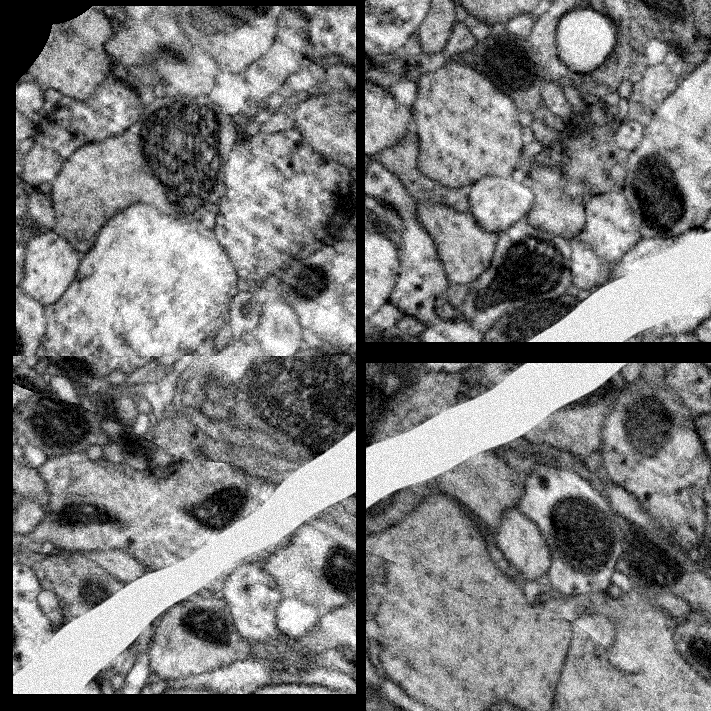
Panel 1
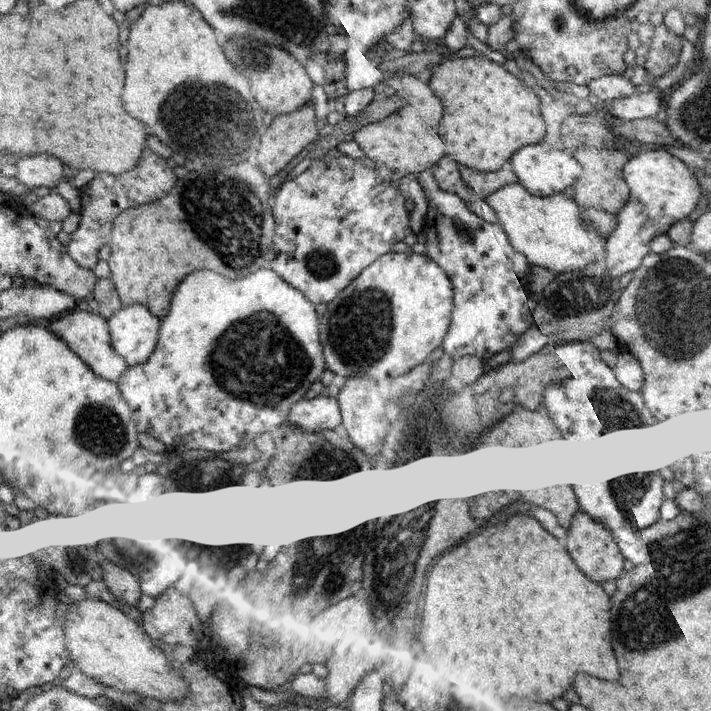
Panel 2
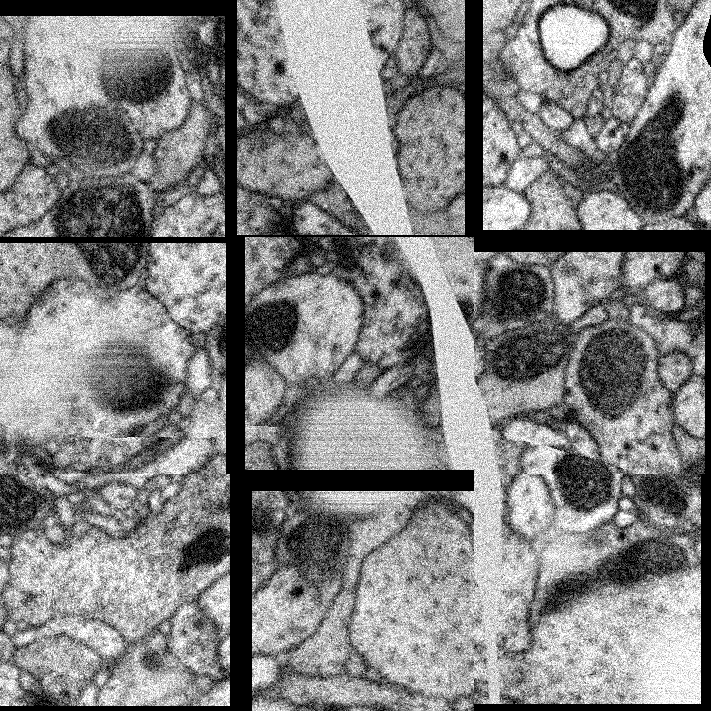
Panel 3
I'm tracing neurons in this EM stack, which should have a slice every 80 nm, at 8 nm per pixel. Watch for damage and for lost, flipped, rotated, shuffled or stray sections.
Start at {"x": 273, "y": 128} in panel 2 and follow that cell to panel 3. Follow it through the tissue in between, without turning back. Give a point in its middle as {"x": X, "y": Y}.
{"x": 177, "y": 153}

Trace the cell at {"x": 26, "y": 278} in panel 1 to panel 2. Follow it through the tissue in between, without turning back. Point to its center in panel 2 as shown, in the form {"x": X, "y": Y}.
{"x": 135, "y": 330}

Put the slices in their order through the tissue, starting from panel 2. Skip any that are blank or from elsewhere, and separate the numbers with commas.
2, 3, 1

